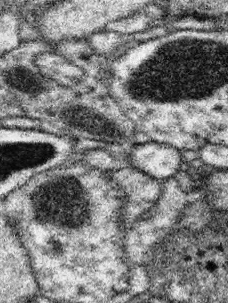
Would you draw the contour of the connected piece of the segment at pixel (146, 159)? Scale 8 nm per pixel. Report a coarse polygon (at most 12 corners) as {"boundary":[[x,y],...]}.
{"boundary":[[149,141],[132,149],[135,167],[159,179],[177,176],[183,154]]}

